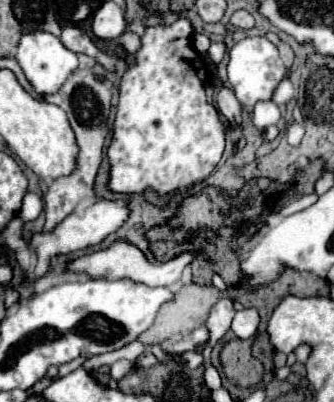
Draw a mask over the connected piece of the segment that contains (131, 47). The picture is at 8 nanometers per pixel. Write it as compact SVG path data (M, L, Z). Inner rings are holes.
M125 32L119 40L117 40L129 54L133 54L133 52L137 52L139 50L139 46L141 46L141 42L139 42L139 36L137 34L133 34L133 32Z

